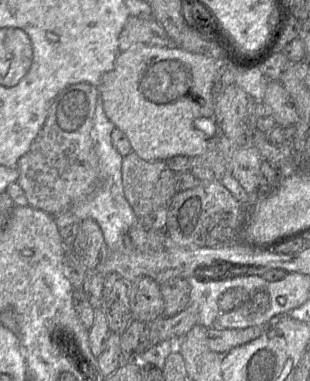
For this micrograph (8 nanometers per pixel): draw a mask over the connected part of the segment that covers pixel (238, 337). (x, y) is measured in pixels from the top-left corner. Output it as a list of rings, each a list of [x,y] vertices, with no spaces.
[[[282,315],[274,316],[264,325],[251,326],[243,329],[208,328],[208,345],[215,352],[228,353],[234,347],[248,343],[263,335]]]

